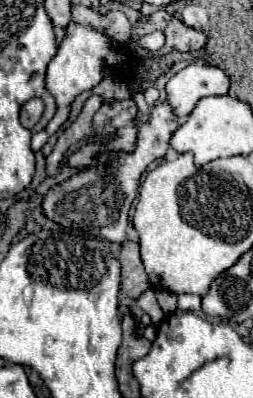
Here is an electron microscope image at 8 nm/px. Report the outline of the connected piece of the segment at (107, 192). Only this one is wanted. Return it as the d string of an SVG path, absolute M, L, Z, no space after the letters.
M159 103L153 107L153 115L149 121L139 121L139 137L133 153L109 153L99 159L99 163L87 171L81 171L67 181L53 187L43 197L43 215L63 227L79 227L95 237L101 237L111 243L125 241L125 229L129 223L129 209L133 199L137 197L139 175L153 163L163 157L169 149L171 133L179 127L177 115L167 107L167 103Z

